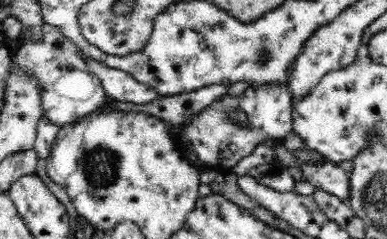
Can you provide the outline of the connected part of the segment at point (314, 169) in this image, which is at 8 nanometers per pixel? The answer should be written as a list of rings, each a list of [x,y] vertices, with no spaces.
[[[331,161],[312,165],[300,162],[299,166],[303,173],[303,179],[314,188],[321,188],[321,190],[329,192],[344,201],[349,199],[351,191],[349,173],[344,171],[338,164]]]

